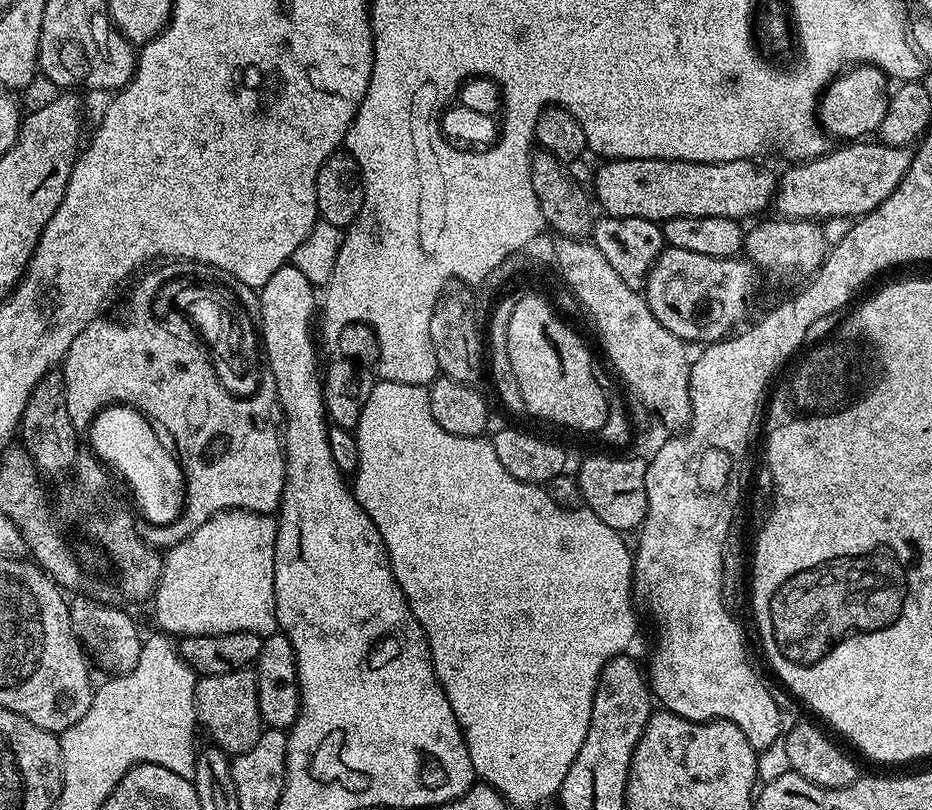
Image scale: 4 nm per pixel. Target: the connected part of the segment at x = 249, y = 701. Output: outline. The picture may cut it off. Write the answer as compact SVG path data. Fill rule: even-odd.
M251 667L239 668L221 676L200 676L196 682L196 723L208 731L213 745L229 754L250 750L262 734L258 710L258 682Z

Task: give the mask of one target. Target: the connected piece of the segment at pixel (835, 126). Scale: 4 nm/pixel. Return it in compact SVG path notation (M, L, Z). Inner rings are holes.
M855 65L847 69L844 73L837 75L824 90L818 102L818 120L819 123L834 136L842 138L841 140L858 140L870 132L875 133L885 118L886 106L888 105L888 98L890 90L888 85L888 78L880 68L872 65Z

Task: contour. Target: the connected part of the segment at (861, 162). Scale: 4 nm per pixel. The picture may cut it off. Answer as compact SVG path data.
M848 142L843 145L845 148L836 148L833 152L826 153L825 156L816 154L803 162L796 162L788 166L792 168L785 170L784 177L782 175L779 177L776 186L774 208L780 211L777 213L786 220L823 222L835 216L859 218L866 215L867 212L875 210L882 202L886 202L886 198L890 198L890 194L894 194L898 182L902 182L902 178L906 178L906 170L910 170L913 149L908 146L903 148L890 146L883 142L864 143L868 142Z

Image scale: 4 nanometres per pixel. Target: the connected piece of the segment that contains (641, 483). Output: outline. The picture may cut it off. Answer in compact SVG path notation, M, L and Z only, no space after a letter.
M588 456L580 464L578 479L580 499L583 507L588 508L606 526L618 533L639 529L646 518L648 499L646 498L647 463L640 460L615 460L612 456Z

